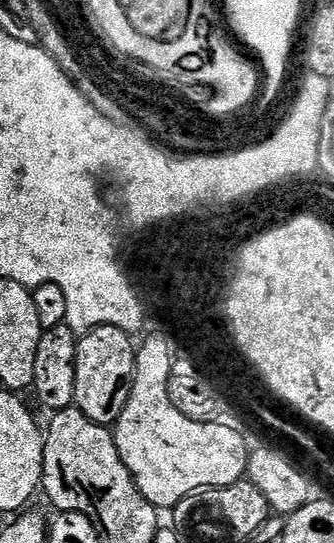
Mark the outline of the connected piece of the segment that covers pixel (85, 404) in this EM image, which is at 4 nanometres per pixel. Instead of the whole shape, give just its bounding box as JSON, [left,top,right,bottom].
[75,326,137,427]

